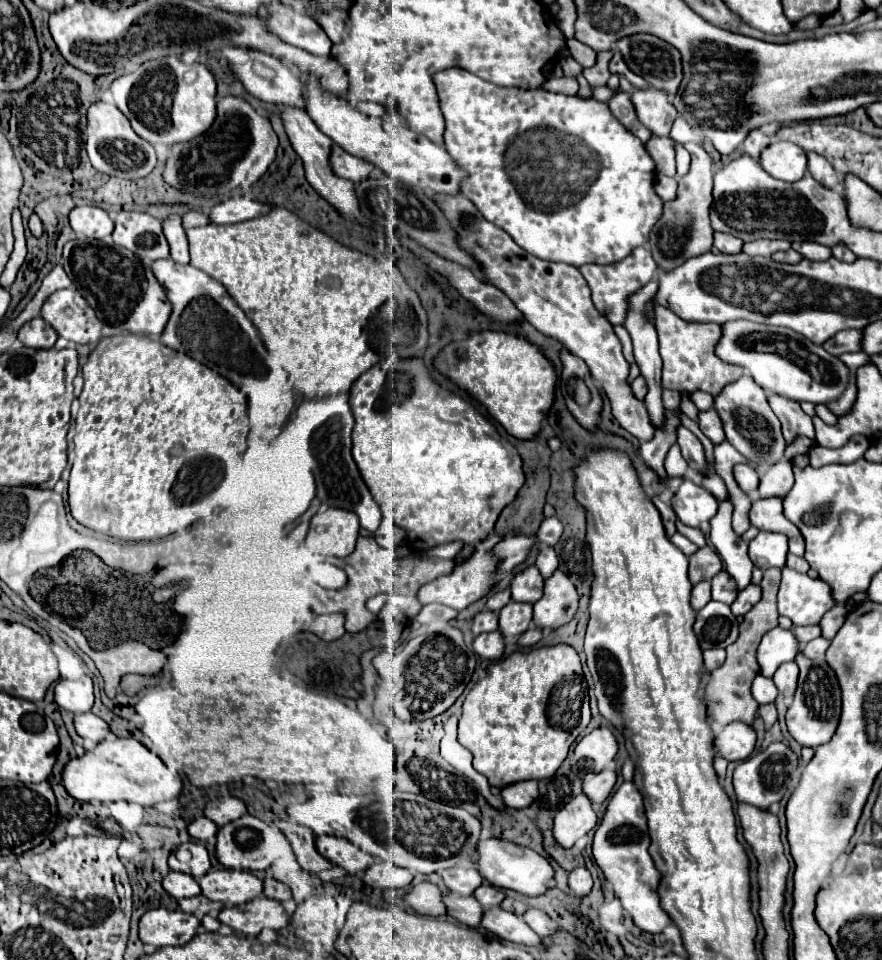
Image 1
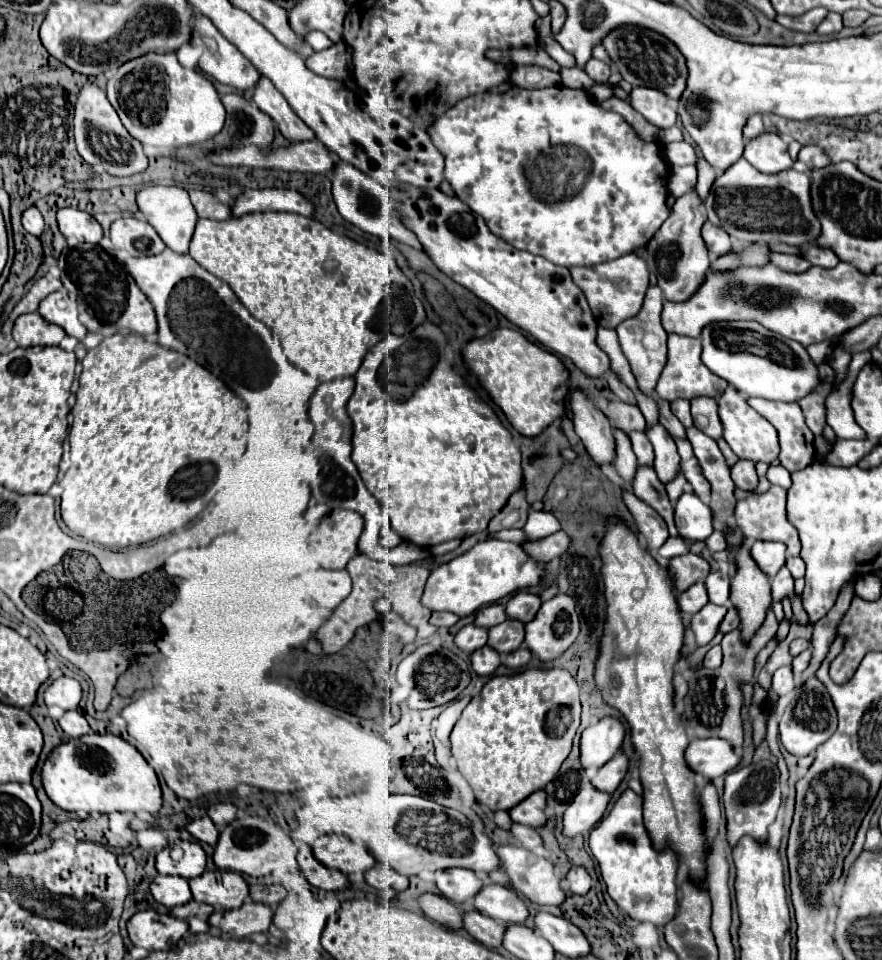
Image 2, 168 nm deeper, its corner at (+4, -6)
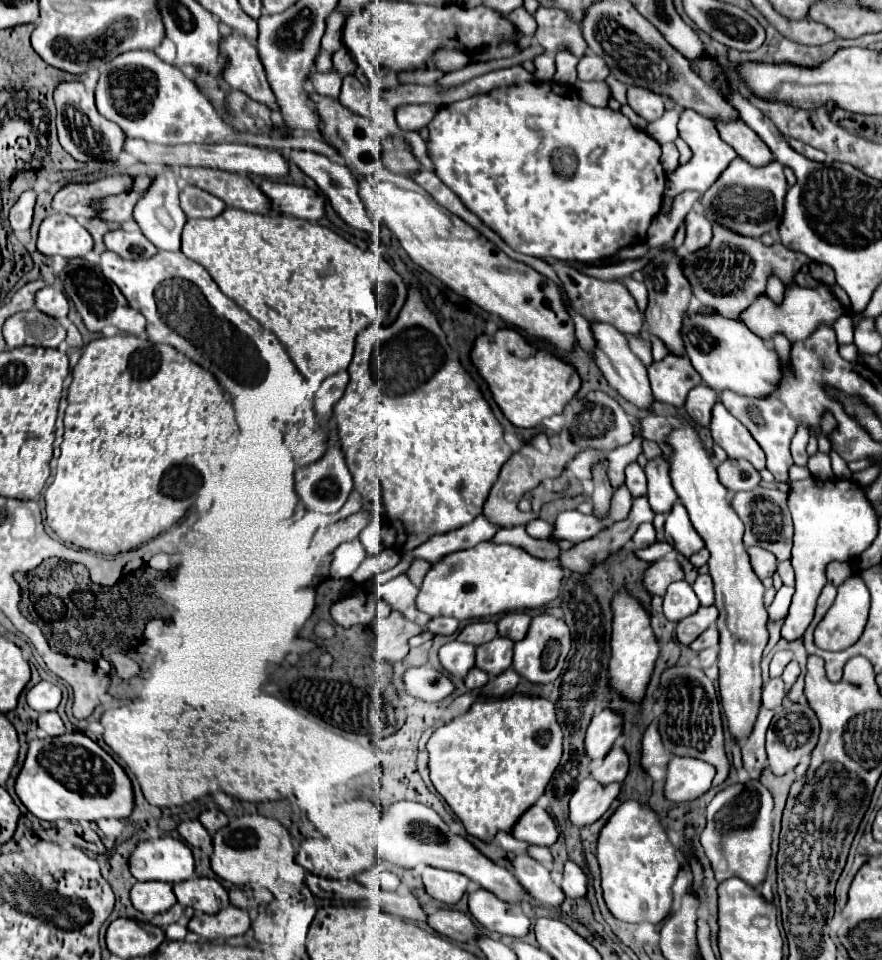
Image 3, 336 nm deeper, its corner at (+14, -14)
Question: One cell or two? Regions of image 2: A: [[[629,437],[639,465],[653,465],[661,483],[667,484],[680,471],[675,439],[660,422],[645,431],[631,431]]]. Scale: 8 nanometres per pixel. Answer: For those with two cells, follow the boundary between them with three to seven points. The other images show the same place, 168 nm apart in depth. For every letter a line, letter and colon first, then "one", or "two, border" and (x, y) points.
A: two, border (645, 431), (645, 436), (651, 444), (654, 454), (653, 464)

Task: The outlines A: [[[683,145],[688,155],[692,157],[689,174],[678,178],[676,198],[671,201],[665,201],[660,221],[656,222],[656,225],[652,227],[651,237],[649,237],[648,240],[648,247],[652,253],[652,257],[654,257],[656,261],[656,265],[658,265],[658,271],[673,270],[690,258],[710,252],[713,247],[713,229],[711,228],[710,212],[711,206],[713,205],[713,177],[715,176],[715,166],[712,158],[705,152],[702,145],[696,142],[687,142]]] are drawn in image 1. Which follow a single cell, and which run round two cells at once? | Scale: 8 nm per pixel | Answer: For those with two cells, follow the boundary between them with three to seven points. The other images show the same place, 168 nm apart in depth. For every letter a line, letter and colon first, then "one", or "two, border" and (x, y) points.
A: one

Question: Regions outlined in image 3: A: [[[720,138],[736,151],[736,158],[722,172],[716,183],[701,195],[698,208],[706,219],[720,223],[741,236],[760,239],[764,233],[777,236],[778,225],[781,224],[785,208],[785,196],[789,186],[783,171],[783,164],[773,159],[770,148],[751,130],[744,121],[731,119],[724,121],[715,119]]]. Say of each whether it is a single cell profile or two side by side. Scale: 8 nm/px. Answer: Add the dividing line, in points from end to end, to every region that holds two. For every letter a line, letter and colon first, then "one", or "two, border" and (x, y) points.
A: two, border (737, 156), (739, 155), (755, 166), (763, 165), (772, 159)

